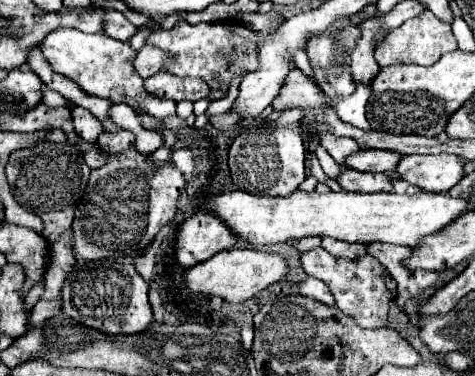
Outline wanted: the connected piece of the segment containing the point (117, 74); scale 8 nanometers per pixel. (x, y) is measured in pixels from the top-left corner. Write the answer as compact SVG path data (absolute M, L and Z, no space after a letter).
M56 29L44 37L44 41L40 43L40 51L56 73L72 79L90 95L108 99L110 103L126 103L134 107L136 111L146 111L148 115L158 119L164 119L176 113L174 101L146 95L144 79L136 73L132 65L136 51L126 41L110 39L104 33L88 35L78 29Z

